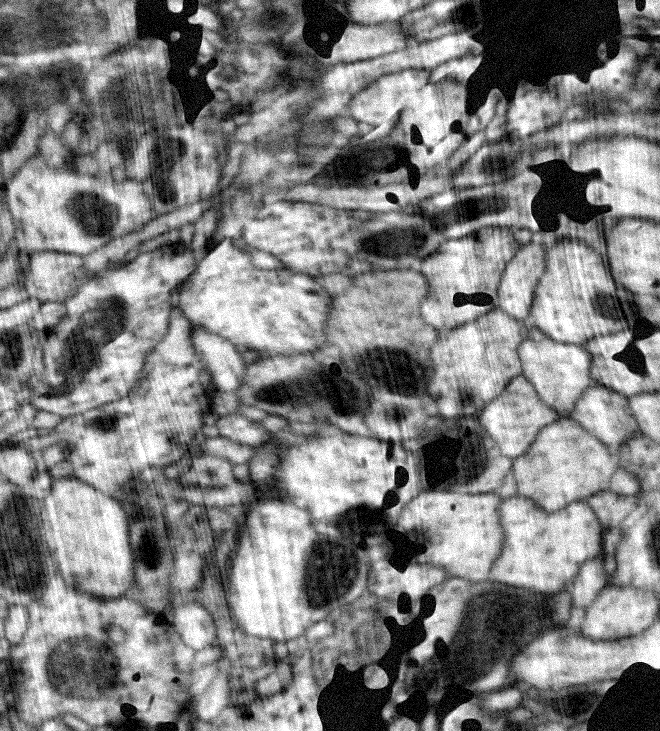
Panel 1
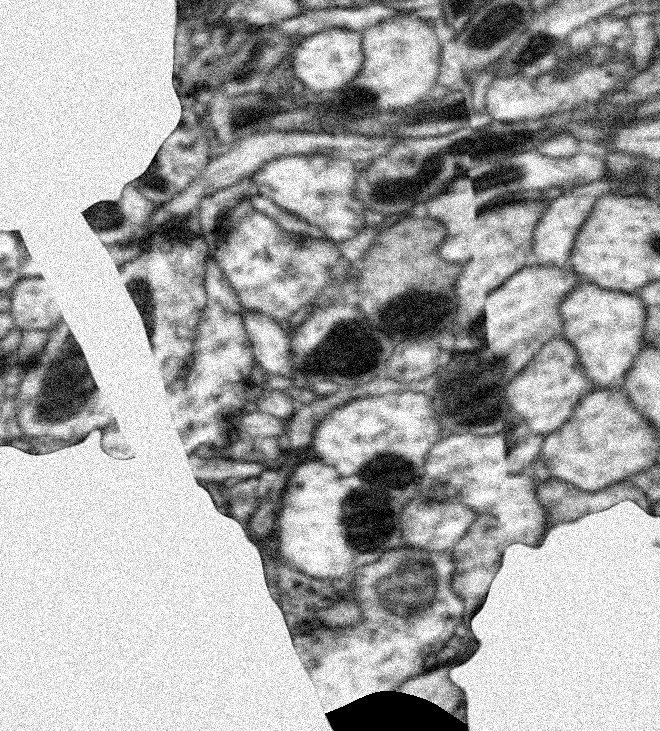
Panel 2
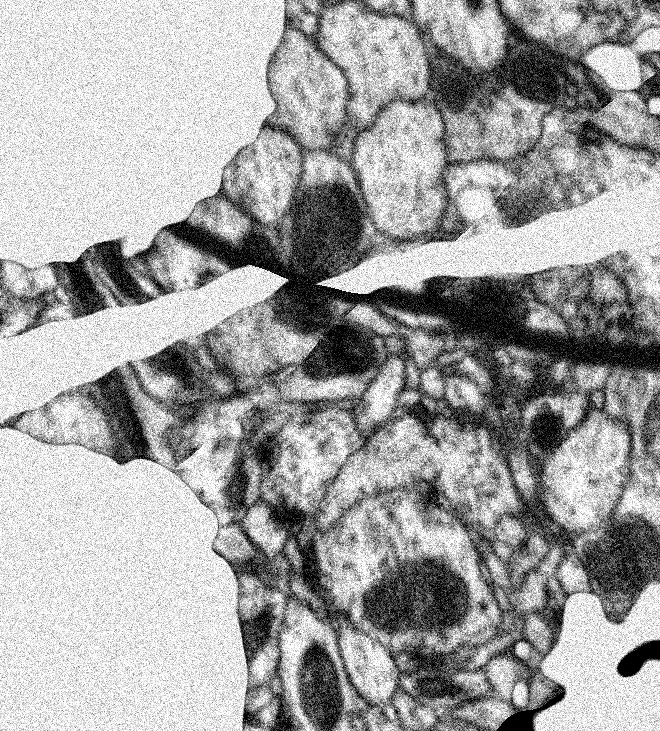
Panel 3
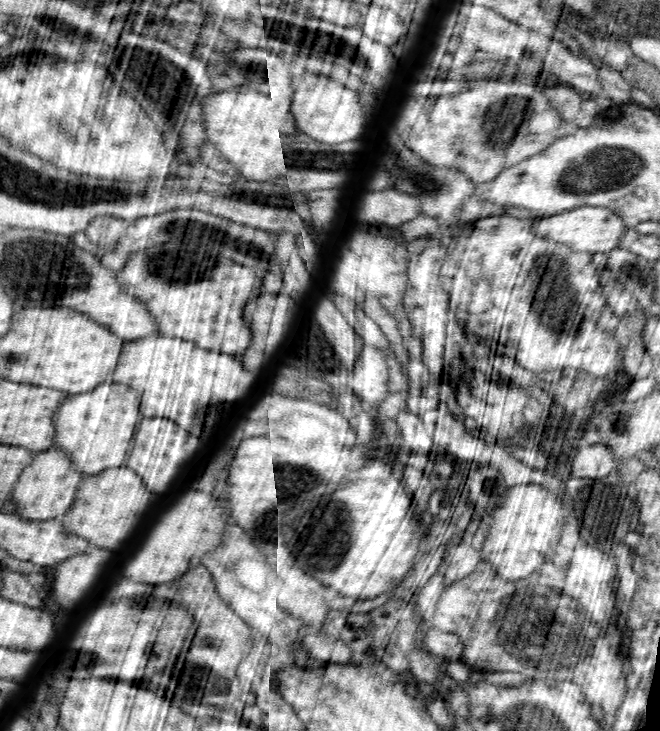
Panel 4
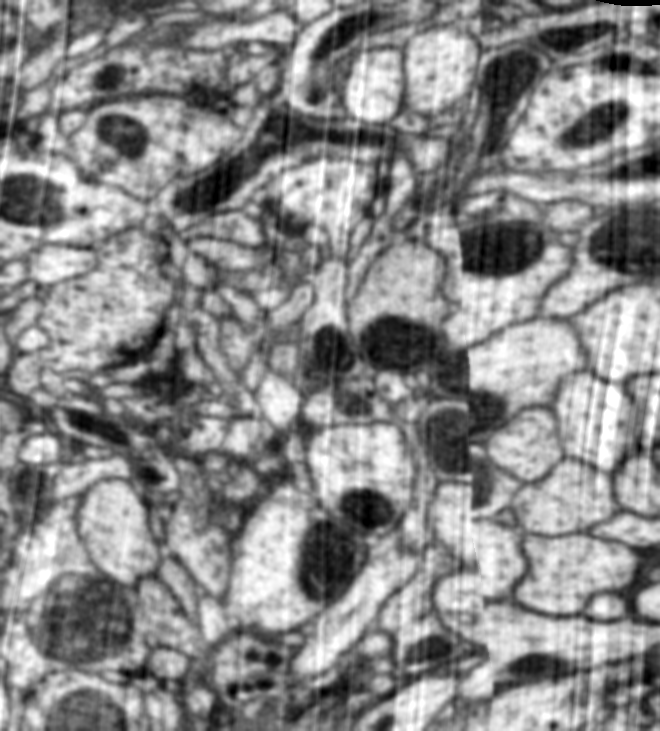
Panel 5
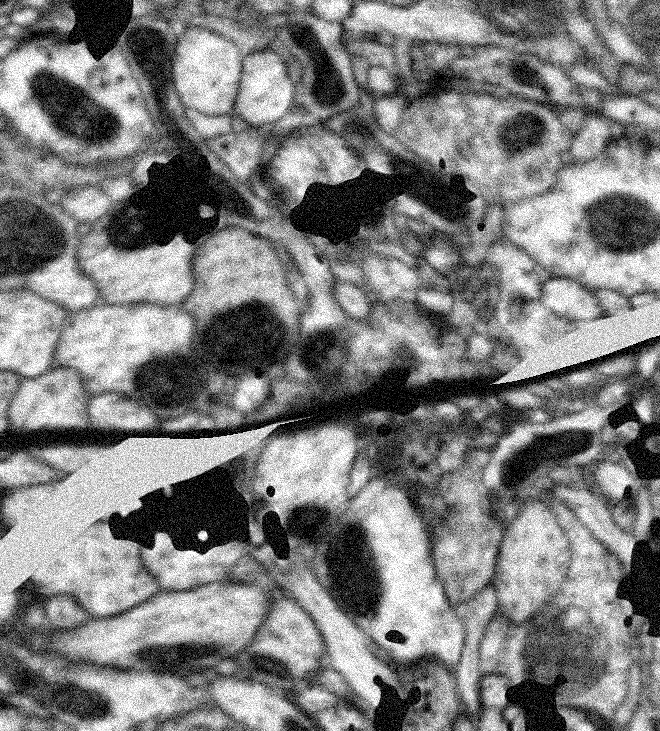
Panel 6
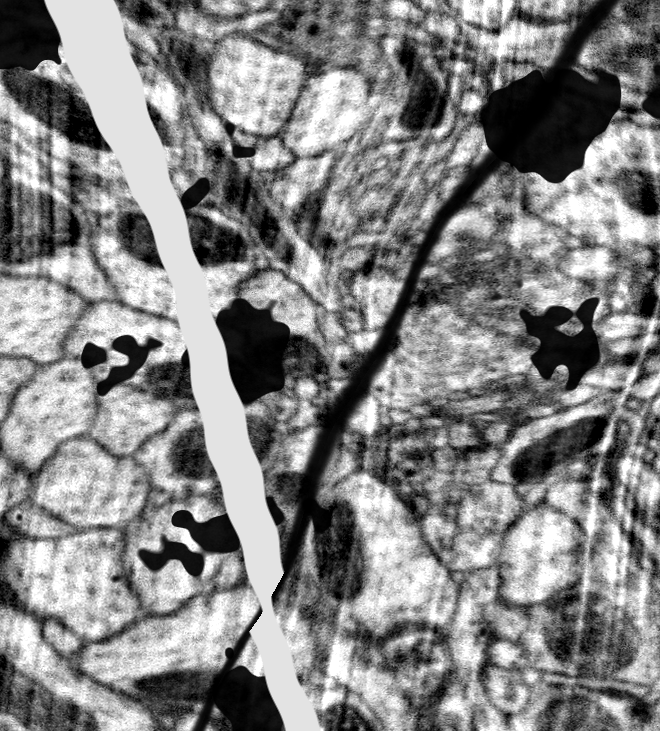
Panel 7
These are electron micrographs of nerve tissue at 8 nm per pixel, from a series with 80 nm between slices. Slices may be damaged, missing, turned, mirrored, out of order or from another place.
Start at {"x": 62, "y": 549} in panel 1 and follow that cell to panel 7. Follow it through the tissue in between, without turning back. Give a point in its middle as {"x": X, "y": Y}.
{"x": 543, "y": 555}

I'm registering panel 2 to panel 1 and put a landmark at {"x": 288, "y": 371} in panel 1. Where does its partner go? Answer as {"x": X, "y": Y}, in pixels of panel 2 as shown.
{"x": 320, "y": 341}

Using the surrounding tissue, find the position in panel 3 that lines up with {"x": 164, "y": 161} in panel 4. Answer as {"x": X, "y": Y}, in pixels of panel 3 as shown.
{"x": 50, "y": 281}

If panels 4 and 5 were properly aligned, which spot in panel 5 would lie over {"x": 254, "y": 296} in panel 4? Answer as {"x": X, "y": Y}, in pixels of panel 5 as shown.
{"x": 426, "y": 244}

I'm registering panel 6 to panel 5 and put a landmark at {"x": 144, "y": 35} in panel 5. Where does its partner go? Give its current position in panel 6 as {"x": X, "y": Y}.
{"x": 482, "y": 25}

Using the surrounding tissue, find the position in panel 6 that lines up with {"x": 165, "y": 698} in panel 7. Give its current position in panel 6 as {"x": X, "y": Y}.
{"x": 184, "y": 660}

